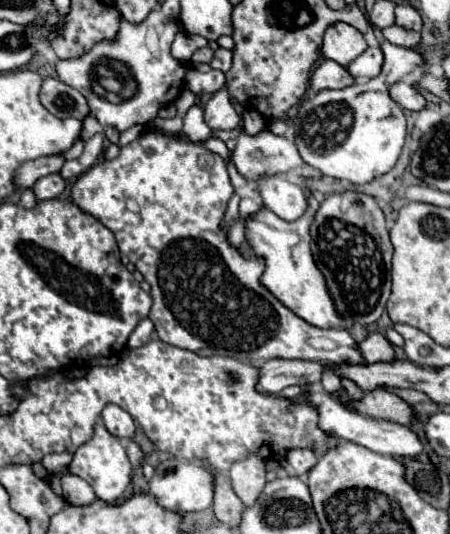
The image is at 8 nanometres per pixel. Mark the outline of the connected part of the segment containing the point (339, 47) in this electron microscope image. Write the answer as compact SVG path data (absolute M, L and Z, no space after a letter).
M335 22L327 28L321 50L325 58L331 58L341 66L347 66L367 50L367 42L357 28L345 22Z

